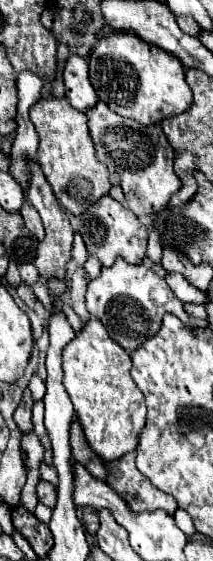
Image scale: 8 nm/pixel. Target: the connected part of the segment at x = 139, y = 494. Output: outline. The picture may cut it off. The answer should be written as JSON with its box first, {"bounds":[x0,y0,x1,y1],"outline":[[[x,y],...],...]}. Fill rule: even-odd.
{"bounds":[105,453,177,515],"outline":[[[125,453],[123,457],[105,463],[107,485],[111,485],[135,513],[163,509],[169,515],[177,511],[177,503],[171,495],[159,491],[147,481],[135,467],[135,453]]]}

